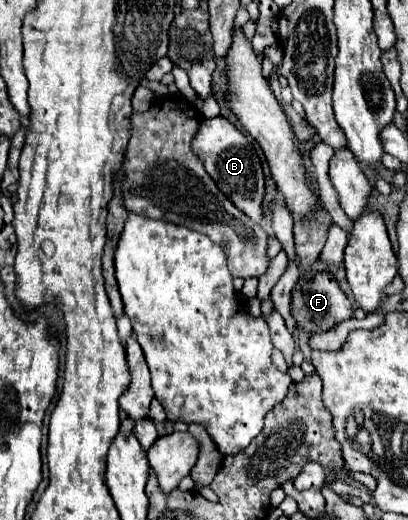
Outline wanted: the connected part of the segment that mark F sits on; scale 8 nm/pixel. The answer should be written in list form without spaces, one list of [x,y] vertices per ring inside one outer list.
[[[318,272],[318,274],[302,274],[292,288],[292,298],[290,298],[290,312],[292,318],[296,320],[298,328],[304,328],[310,334],[316,332],[328,332],[336,324],[354,318],[352,302],[346,298],[346,294],[340,290],[338,280],[332,276],[332,272]]]

